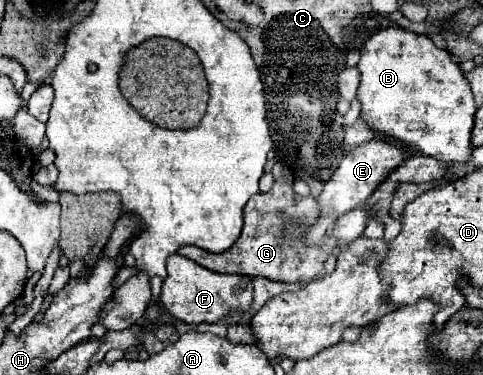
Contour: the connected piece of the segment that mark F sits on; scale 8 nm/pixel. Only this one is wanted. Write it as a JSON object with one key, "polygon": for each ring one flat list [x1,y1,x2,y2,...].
{"polygon":[[172,254,166,260,166,268,168,268,168,276,164,278,158,300,154,300,144,312,144,318,142,318,144,328,148,328,150,324,156,324,160,320,162,310,186,324,196,326,196,324,214,323,224,318,228,308,246,312,252,304,252,280,246,276,218,274,180,254]]}

